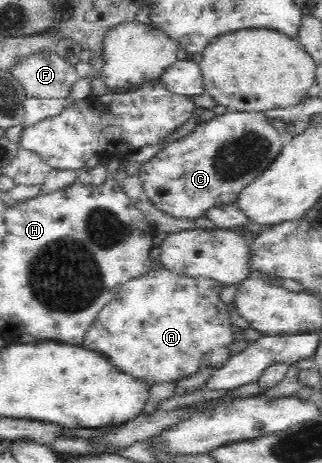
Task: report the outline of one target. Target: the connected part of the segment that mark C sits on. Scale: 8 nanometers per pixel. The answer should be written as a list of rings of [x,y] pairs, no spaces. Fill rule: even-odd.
[[[240,110],[224,115],[208,116],[199,123],[192,133],[183,135],[178,141],[168,143],[138,171],[142,192],[160,213],[174,219],[198,219],[206,216],[208,209],[236,204],[240,193],[251,185],[264,170],[268,170],[283,149],[281,135],[270,125],[265,113],[242,112]]]

